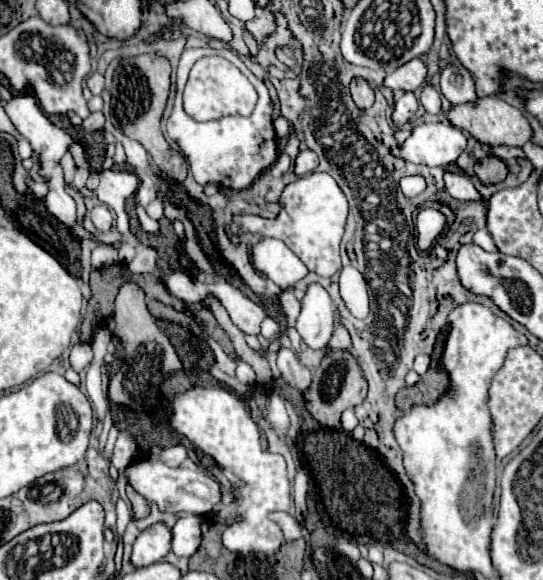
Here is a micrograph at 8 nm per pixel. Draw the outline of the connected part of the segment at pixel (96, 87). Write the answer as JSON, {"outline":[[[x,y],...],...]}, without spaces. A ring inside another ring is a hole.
{"outline":[[[95,71],[95,73],[91,73],[91,75],[87,77],[87,87],[91,89],[93,95],[101,95],[101,91],[103,91],[103,81],[105,81],[105,77],[103,77],[99,71]]]}

